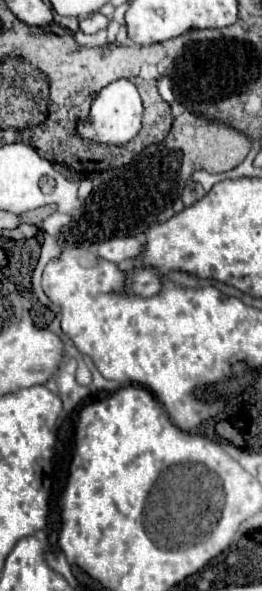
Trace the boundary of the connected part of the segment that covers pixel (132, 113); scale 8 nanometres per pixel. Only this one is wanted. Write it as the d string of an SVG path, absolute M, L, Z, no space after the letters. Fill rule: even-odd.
M119 79L99 89L99 95L91 105L91 121L87 125L79 125L79 129L83 135L101 137L105 143L111 145L123 145L131 141L141 129L141 117L143 117L143 107L141 107L141 97L137 93L137 87L127 79Z

